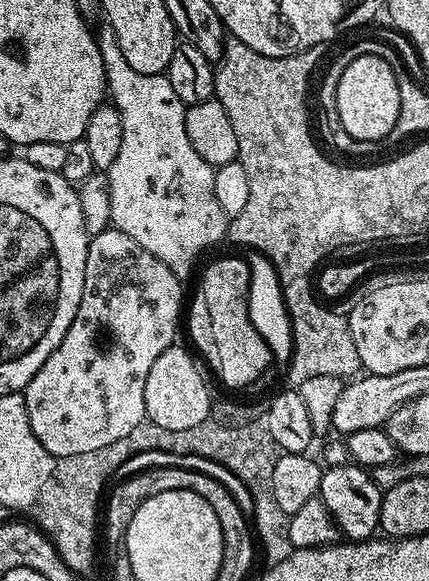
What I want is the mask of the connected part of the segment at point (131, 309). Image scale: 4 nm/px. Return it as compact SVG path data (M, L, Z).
M115 228L107 229L100 230L97 234L95 231L88 239L82 300L78 304L78 312L74 316L66 336L58 344L58 348L54 348L54 352L50 352L46 364L42 364L42 368L38 368L38 372L30 380L28 387L22 392L24 403L26 404L26 412L30 416L30 428L36 429L40 438L43 438L45 446L59 454L96 449L96 446L103 446L104 443L112 442L113 438L118 438L122 434L127 434L128 430L131 430L133 423L140 418L140 414L144 411L146 376L150 376L150 368L154 368L154 360L158 360L158 356L162 356L162 352L166 352L166 348L177 341L176 329L179 326L181 329L182 326L182 306L180 310L181 279L177 278L169 266L162 264L162 260L158 260L150 252L146 252L146 248L142 248L142 244L130 240L130 236L126 236L126 232Z

